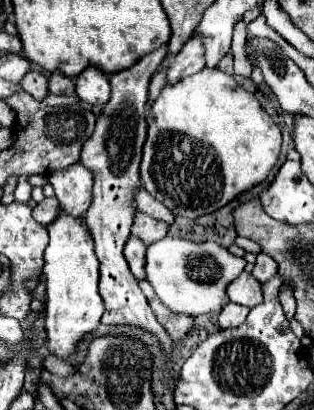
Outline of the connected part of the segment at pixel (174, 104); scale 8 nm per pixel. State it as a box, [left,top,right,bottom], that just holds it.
[141,68,281,218]

